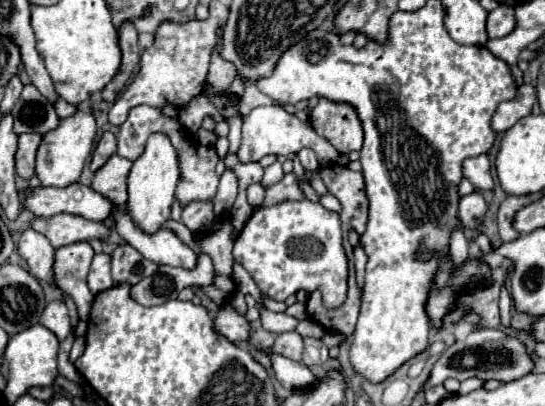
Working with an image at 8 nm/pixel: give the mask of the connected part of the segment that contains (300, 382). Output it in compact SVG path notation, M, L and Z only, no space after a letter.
M267 350L275 378L281 382L281 386L285 390L303 390L303 388L311 388L311 384L315 384L315 380L319 380L305 364L289 360L281 354L275 354L273 350Z

